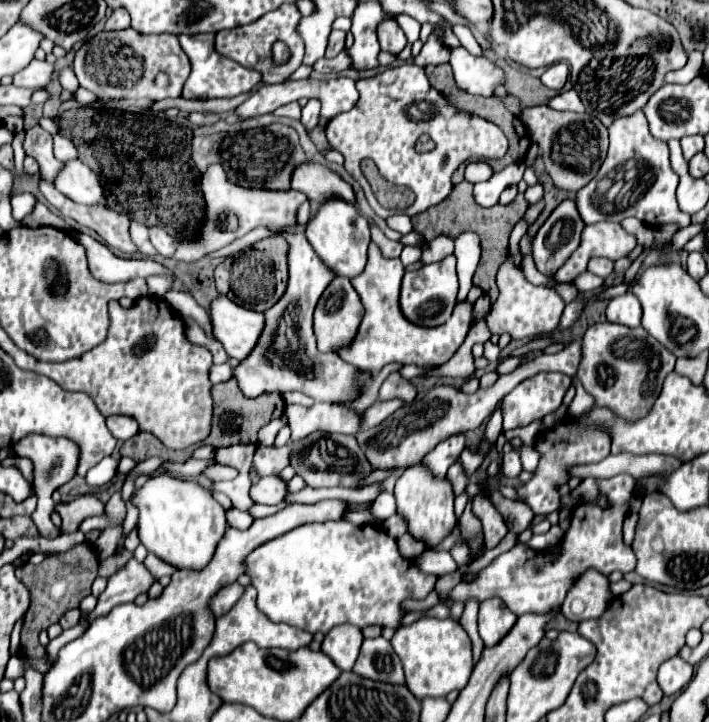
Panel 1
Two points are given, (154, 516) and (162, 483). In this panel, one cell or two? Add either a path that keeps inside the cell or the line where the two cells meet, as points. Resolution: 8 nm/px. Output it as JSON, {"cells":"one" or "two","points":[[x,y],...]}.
{"cells":"one","points":[[156,500]]}

